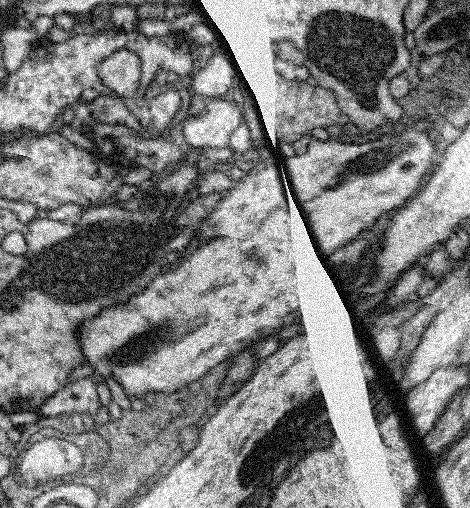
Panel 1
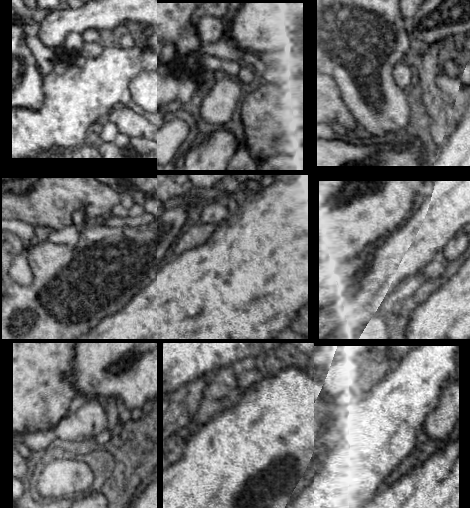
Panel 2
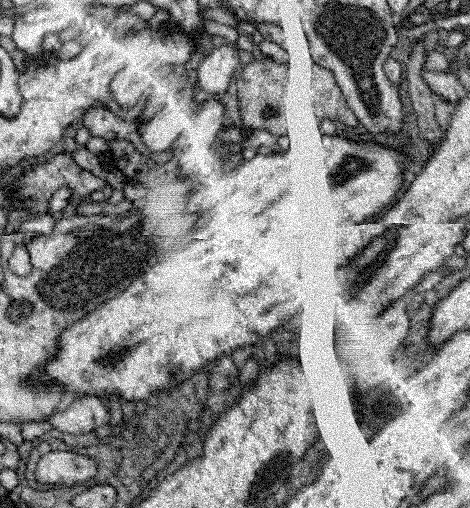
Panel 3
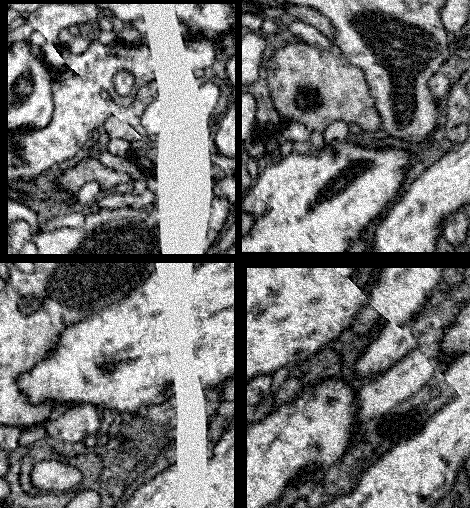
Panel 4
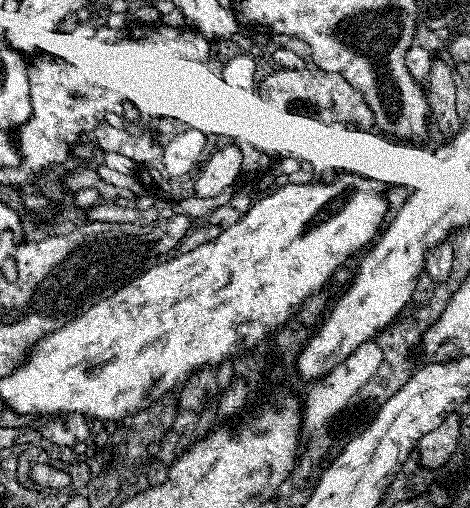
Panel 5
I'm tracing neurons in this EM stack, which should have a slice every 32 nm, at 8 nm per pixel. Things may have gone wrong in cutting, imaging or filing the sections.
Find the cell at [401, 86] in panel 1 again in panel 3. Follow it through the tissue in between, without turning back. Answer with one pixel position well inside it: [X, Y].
[393, 70]

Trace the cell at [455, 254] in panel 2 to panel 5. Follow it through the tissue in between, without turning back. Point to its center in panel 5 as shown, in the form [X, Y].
[439, 263]

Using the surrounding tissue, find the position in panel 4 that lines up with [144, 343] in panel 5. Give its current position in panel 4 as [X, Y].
[155, 354]

